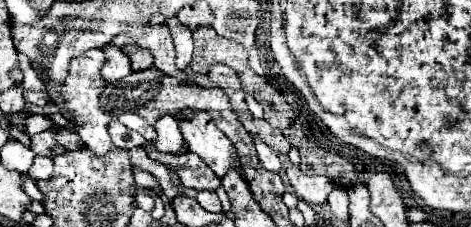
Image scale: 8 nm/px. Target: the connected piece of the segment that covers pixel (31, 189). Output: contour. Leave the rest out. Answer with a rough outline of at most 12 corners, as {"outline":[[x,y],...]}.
{"outline":[[23,174],[23,189],[32,200],[43,201],[36,183]]}

